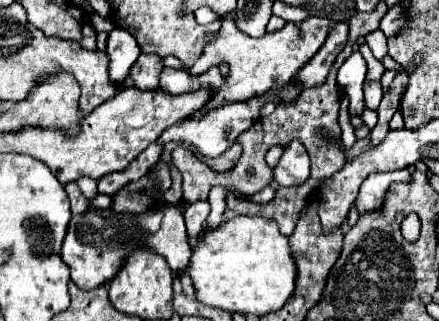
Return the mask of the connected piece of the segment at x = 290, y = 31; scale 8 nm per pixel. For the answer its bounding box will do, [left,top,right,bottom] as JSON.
[189,17,329,109]

